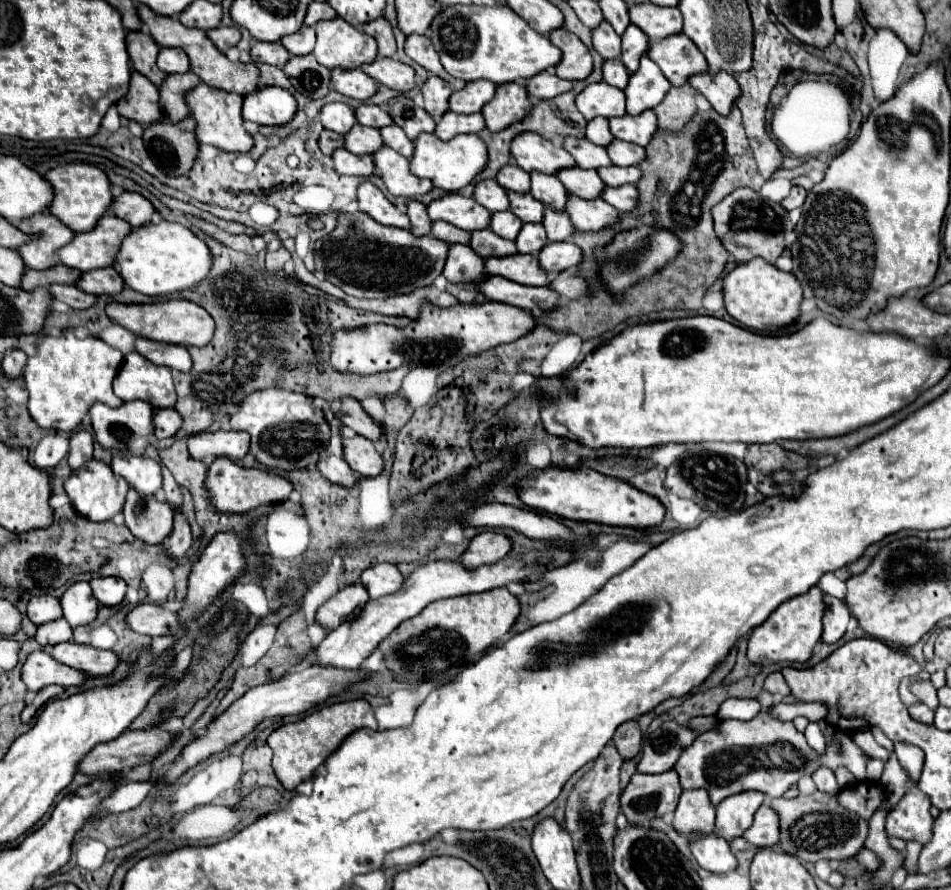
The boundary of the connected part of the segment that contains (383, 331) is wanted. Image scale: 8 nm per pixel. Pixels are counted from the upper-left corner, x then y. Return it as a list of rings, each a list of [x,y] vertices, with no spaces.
[[[422,301],[418,319],[414,319],[408,327],[394,327],[394,325],[384,325],[384,323],[374,323],[366,327],[356,327],[356,329],[338,329],[330,337],[330,347],[332,347],[332,367],[340,373],[356,373],[356,375],[372,375],[380,371],[390,371],[398,369],[402,365],[408,367],[430,367],[438,369],[438,373],[444,373],[452,369],[456,363],[464,361],[466,357],[480,355],[482,351],[488,351],[496,345],[510,343],[526,335],[532,327],[536,325],[534,317],[514,305],[506,303],[458,303],[450,309],[438,309],[438,305],[430,305],[430,301]]]

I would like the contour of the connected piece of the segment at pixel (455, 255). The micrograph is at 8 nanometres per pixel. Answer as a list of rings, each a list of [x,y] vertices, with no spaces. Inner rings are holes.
[[[450,245],[442,273],[452,283],[480,281],[482,277],[486,277],[484,259],[478,257],[468,245]]]

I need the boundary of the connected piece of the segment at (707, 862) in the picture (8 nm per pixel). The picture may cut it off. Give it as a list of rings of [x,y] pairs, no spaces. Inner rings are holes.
[[[714,833],[700,837],[690,843],[692,855],[696,857],[698,865],[712,873],[728,873],[738,869],[738,859],[732,853],[728,841],[724,837],[716,837]]]

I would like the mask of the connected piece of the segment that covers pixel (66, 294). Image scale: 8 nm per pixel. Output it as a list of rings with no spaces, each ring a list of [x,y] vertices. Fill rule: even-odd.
[[[52,285],[50,293],[54,295],[54,299],[68,303],[74,309],[90,309],[92,305],[96,305],[98,297],[84,293],[82,289],[74,287],[74,285]]]

